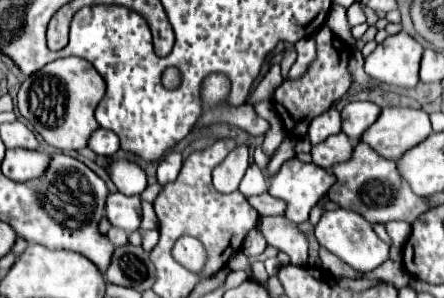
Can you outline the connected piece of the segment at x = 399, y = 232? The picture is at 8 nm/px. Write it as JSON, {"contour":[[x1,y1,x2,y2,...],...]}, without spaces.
{"contour":[[389,221,389,223,385,223,385,229,387,229,389,237,393,239,395,247,405,245,405,241,409,239,409,233,411,233,411,225,405,221]]}

